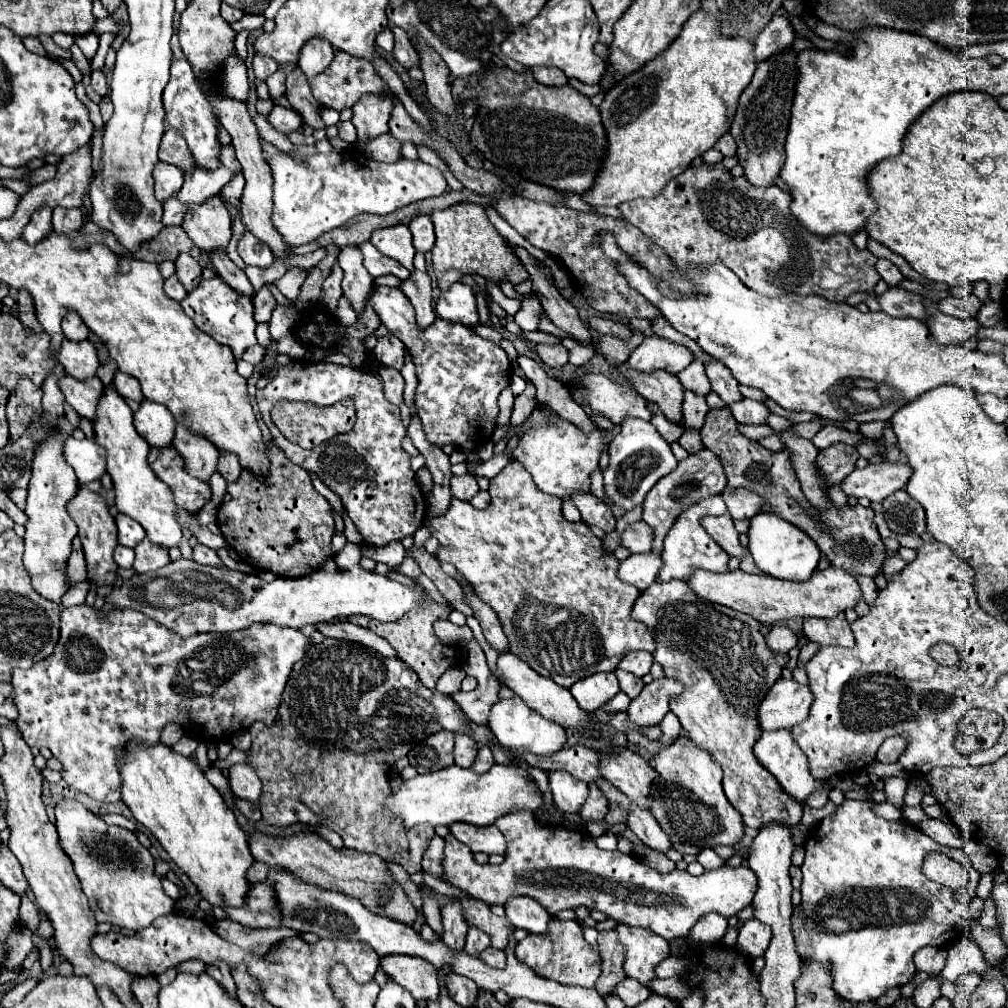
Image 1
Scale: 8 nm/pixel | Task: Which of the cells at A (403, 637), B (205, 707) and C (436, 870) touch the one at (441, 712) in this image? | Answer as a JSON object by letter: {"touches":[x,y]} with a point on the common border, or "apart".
{"A":{"touches":[416,674]},"B":{"touches":[282,694]},"C":{"touches":[424,852]}}

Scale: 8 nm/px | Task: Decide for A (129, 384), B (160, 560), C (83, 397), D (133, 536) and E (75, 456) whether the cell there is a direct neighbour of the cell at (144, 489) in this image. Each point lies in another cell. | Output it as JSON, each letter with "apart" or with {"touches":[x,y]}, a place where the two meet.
{"A":{"touches":[118,391]},"B":{"touches":[157,543]},"C":{"touches":[98,404]},"D":{"touches":[135,520]},"E":{"touches":[106,453]}}

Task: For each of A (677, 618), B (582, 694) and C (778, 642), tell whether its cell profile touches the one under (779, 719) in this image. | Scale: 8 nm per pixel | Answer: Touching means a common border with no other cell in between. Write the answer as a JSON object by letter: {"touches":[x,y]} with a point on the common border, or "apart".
{"A":{"touches":[761,702]},"B":"apart","C":"apart"}

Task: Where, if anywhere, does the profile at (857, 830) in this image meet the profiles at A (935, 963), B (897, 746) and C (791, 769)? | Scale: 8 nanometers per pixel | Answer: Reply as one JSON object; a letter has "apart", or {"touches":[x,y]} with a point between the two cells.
{"A":{"touches":[921,948]},"B":"apart","C":"apart"}

